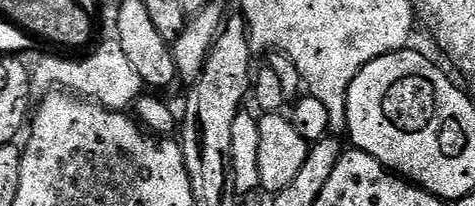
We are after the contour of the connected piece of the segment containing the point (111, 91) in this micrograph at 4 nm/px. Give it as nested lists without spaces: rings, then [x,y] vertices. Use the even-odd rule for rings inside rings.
[[[115,38],[105,41],[88,60],[54,60],[47,56],[39,64],[39,76],[43,80],[52,80],[60,89],[70,90],[116,110],[130,109],[145,88],[142,78]]]

